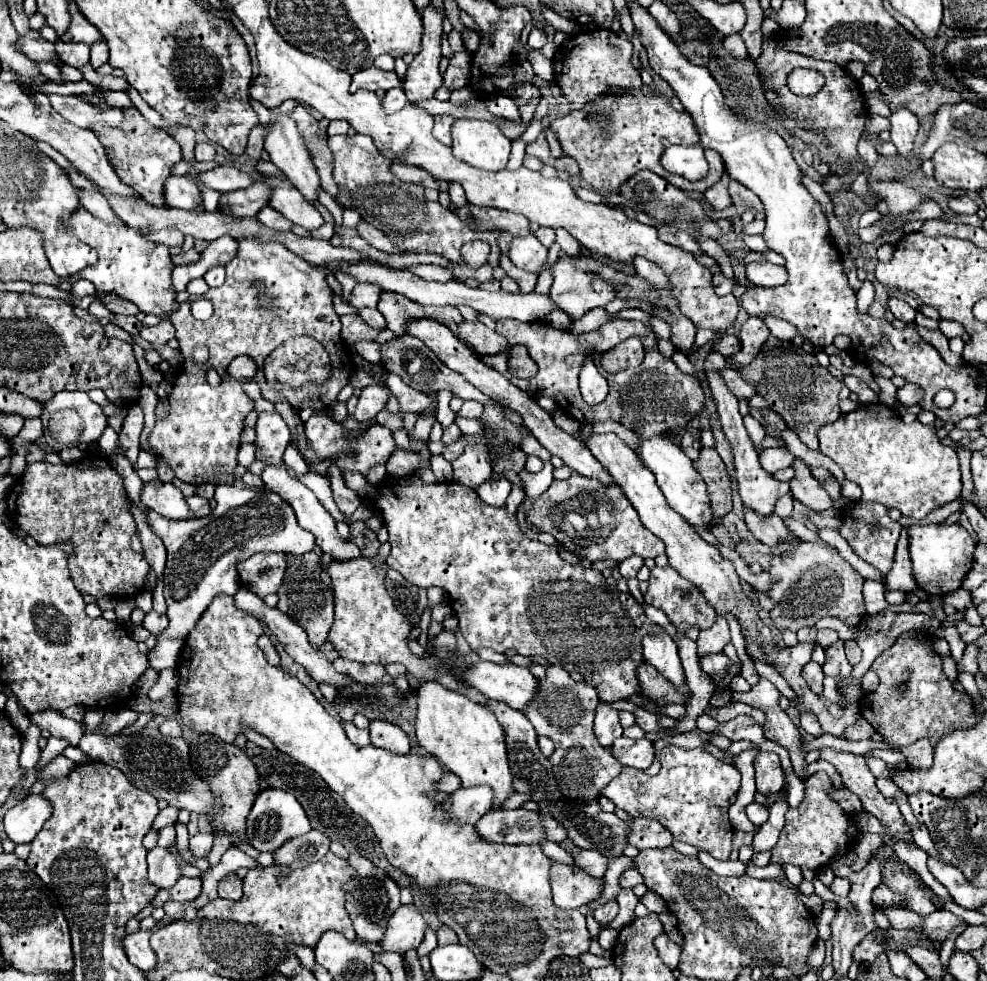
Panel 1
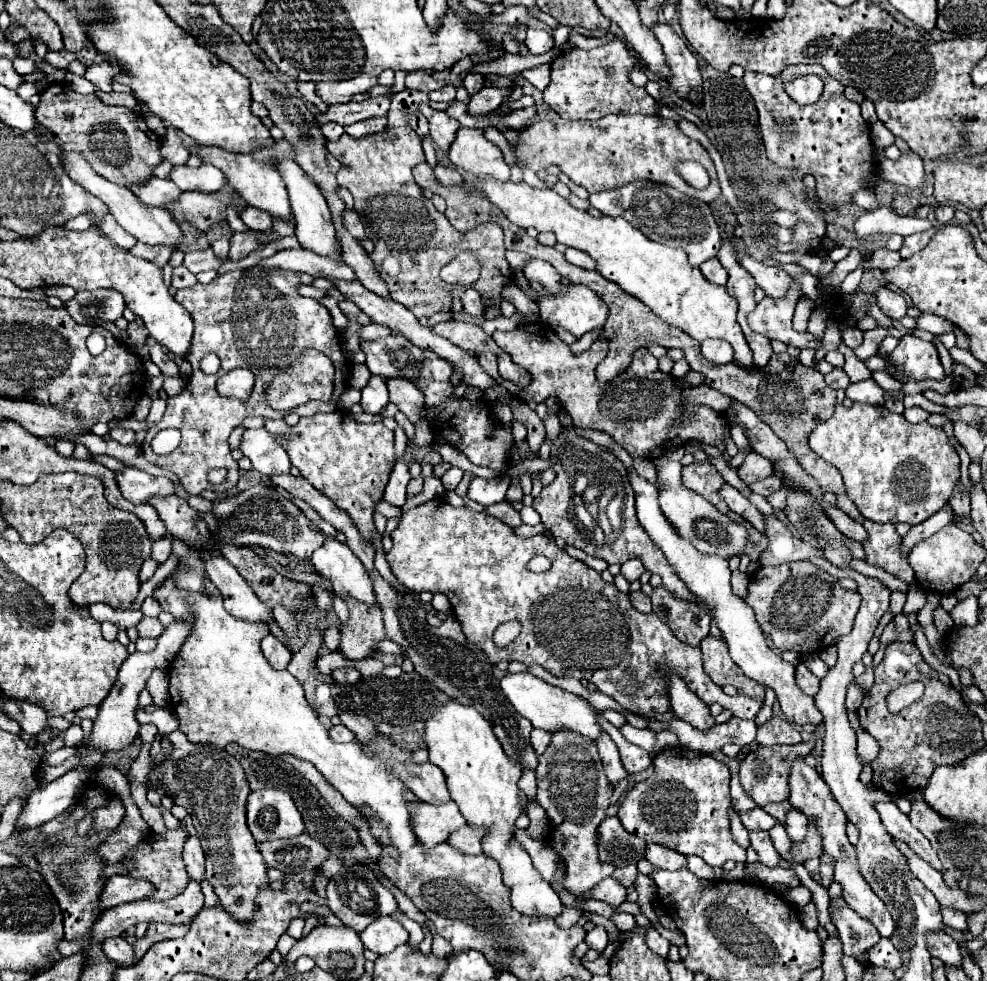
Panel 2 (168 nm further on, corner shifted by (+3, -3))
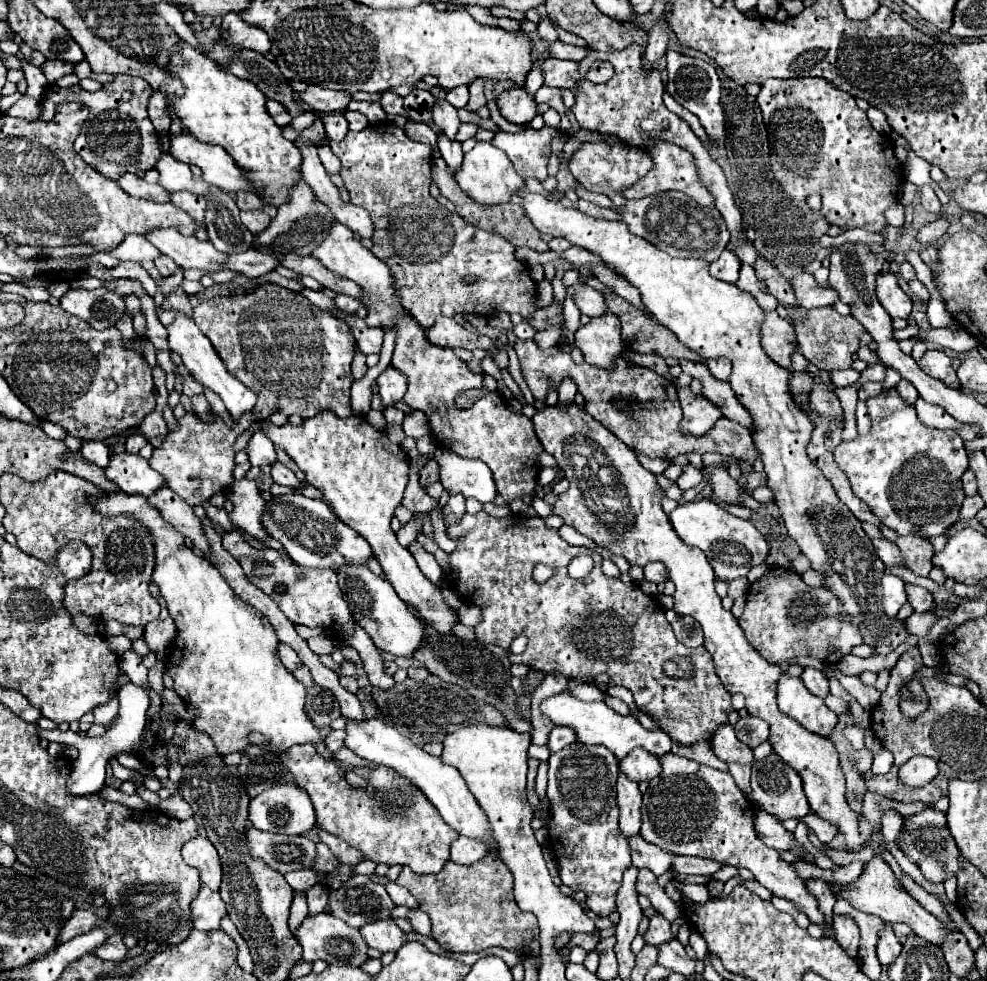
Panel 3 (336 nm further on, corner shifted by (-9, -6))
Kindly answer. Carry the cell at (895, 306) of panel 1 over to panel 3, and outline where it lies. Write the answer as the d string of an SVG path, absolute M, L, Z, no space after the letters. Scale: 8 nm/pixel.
M882 271L876 279L876 297L890 317L908 319L912 311L912 299L900 289L896 275L892 271Z

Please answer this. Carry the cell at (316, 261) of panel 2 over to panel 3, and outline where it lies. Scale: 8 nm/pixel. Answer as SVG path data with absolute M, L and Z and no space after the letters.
M248 249L244 253L232 253L228 257L228 261L224 263L226 269L236 269L236 271L244 273L246 277L260 277L264 273L274 271L276 265L278 265L278 261L274 255L260 253L256 249Z

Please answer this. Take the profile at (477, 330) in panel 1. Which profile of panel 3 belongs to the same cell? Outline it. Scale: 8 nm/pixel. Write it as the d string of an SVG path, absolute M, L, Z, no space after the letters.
M438 317L436 323L426 331L426 339L438 347L460 347L460 349L484 349L488 353L496 351L496 343L486 335L476 335L466 331L452 317Z

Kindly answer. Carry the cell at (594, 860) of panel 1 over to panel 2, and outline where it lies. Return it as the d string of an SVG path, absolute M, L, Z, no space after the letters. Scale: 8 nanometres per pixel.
M628 864L628 866L624 866L624 868L616 868L616 870L612 872L612 878L614 878L614 880L618 880L622 886L626 886L626 888L628 888L630 884L634 884L636 874L638 874L636 864Z

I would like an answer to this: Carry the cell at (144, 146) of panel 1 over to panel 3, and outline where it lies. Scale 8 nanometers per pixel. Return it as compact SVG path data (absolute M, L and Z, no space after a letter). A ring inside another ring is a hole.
M116 75L114 81L106 83L102 89L96 93L84 91L80 85L72 85L66 89L60 89L56 85L50 85L42 97L42 109L40 109L40 119L50 121L54 113L54 105L62 101L82 101L90 107L90 117L84 121L80 135L74 141L74 151L96 171L100 171L104 177L116 181L118 177L126 173L134 173L144 177L146 171L150 171L156 161L160 159L162 151L158 147L158 133L148 119L148 101L152 95L152 87L140 79L140 77L130 77L130 75ZM116 89L142 89L134 91L134 95L128 101L118 101L116 103Z

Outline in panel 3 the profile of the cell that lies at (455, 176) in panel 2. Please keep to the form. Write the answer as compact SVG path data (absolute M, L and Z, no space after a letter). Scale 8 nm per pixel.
M438 135L438 149L440 149L444 161L448 163L448 167L450 167L452 171L458 171L460 165L462 165L462 155L464 155L460 143L448 139L446 135Z

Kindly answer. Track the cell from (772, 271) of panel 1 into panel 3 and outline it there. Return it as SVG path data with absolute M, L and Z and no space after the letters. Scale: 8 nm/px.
M810 273L796 275L790 281L790 285L792 285L794 293L796 293L796 299L806 309L812 309L812 307L834 307L834 303L838 301L838 295L836 295L836 291L832 291L830 283L820 285L814 279L814 275L810 275Z

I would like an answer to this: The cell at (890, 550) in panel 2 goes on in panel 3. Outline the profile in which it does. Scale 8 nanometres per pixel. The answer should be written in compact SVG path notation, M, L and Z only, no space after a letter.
M908 535L908 537L898 537L896 545L900 547L906 565L922 577L928 577L930 573L930 565L932 565L932 557L934 557L934 549L932 543L924 537L918 535Z

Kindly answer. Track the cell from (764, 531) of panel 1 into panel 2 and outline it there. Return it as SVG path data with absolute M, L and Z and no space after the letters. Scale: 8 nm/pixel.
M724 484L724 488L720 490L720 496L724 498L724 502L728 504L728 508L736 514L740 514L744 520L748 520L756 530L766 532L766 522L762 512L748 500L744 498L736 488L732 488L730 484Z

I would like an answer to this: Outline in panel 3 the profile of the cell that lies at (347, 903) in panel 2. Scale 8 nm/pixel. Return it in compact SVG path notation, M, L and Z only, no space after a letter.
M354 875L340 889L328 897L330 913L346 921L350 927L360 929L366 923L388 919L394 903L386 889L372 883L366 875Z

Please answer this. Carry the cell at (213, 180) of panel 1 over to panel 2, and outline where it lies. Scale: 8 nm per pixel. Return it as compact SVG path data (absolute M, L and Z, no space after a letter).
M202 164L200 168L190 168L190 166L174 166L170 172L170 180L180 188L180 190L196 190L196 192L218 192L226 184L224 174L212 166L212 164Z

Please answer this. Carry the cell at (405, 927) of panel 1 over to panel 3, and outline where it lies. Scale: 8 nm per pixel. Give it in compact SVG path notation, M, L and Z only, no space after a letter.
M376 921L360 927L362 939L368 943L368 947L374 947L378 951L398 951L404 945L404 931L392 921Z

